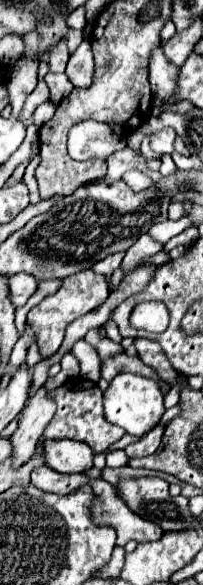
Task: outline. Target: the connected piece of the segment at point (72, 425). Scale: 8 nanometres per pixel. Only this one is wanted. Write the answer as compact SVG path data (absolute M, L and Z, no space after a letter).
M73 378L69 382L65 382L63 386L55 388L53 398L57 402L57 412L55 412L53 420L47 424L43 438L45 440L69 438L69 440L79 440L79 442L89 444L95 452L101 452L101 454L95 454L95 468L103 470L105 468L105 454L103 452L123 436L123 430L105 420L103 392L99 390L99 386L87 378Z

